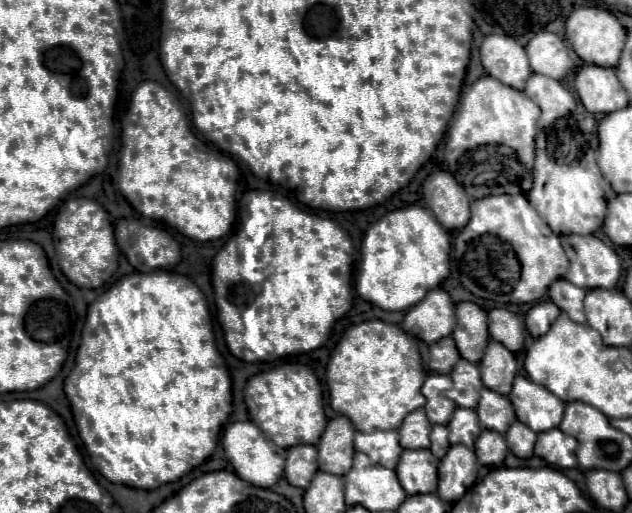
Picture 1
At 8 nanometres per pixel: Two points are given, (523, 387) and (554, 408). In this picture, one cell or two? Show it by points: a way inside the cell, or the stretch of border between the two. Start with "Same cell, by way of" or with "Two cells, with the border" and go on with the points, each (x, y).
Same cell, by way of (538, 402)

